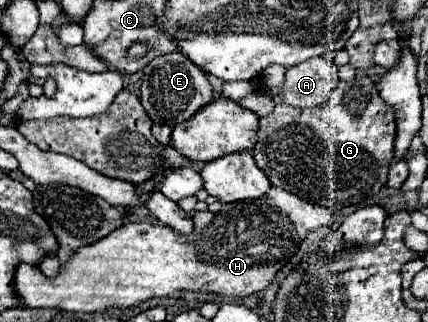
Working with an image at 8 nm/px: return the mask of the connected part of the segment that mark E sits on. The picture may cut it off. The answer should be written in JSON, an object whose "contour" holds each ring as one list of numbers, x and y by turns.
{"contour":[[175,51,175,53,161,55,149,61,149,65,145,65,139,101,153,123,169,125,173,129,181,121,193,117,201,107,209,105,213,101,213,91,205,73,197,65,193,65,183,53]]}

